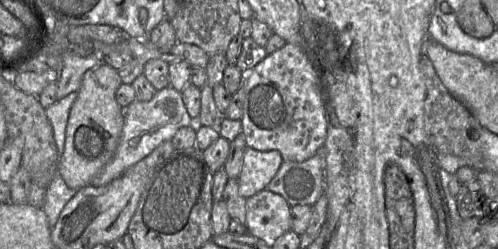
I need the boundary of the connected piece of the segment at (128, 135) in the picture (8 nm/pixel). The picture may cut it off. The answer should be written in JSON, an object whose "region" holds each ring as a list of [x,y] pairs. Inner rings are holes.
{"region":[[[171,86],[157,91],[150,101],[135,100],[124,109],[124,126],[115,156],[90,185],[101,186],[112,182],[150,155],[163,142],[172,140],[179,129],[188,126],[198,128],[201,125],[189,115],[183,105],[181,92],[175,92]],[[173,102],[177,114],[173,114]]]}

